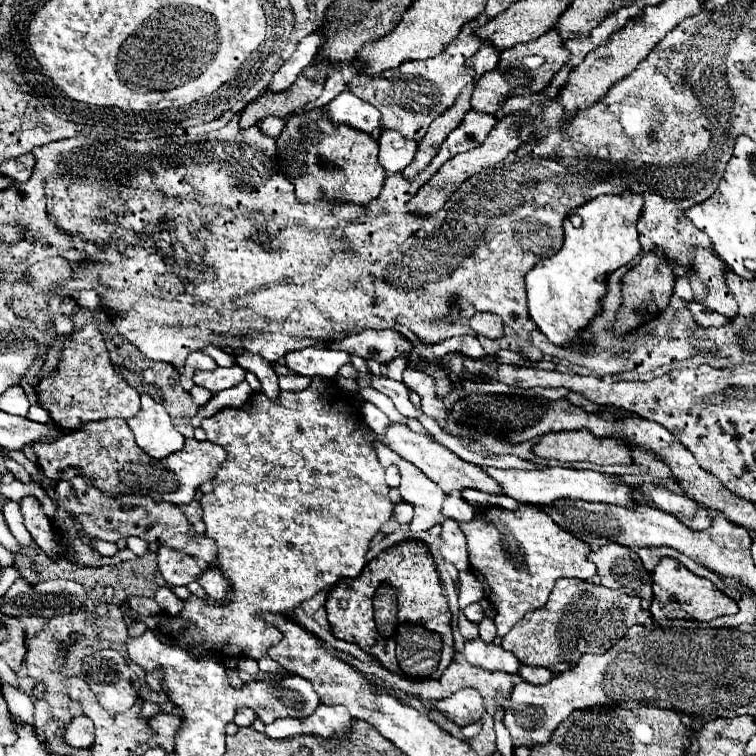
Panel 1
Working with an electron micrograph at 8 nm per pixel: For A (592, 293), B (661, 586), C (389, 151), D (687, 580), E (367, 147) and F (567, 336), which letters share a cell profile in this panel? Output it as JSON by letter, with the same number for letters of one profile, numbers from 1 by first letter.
{"A":1,"B":2,"C":3,"D":2,"E":4,"F":1}

